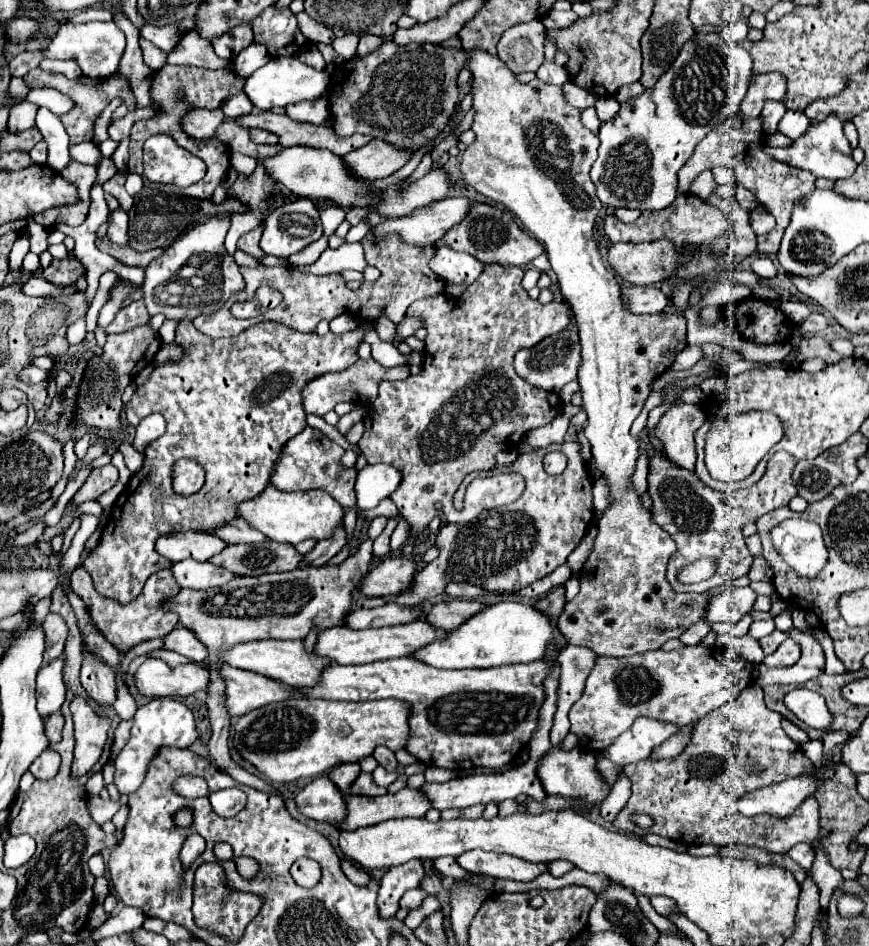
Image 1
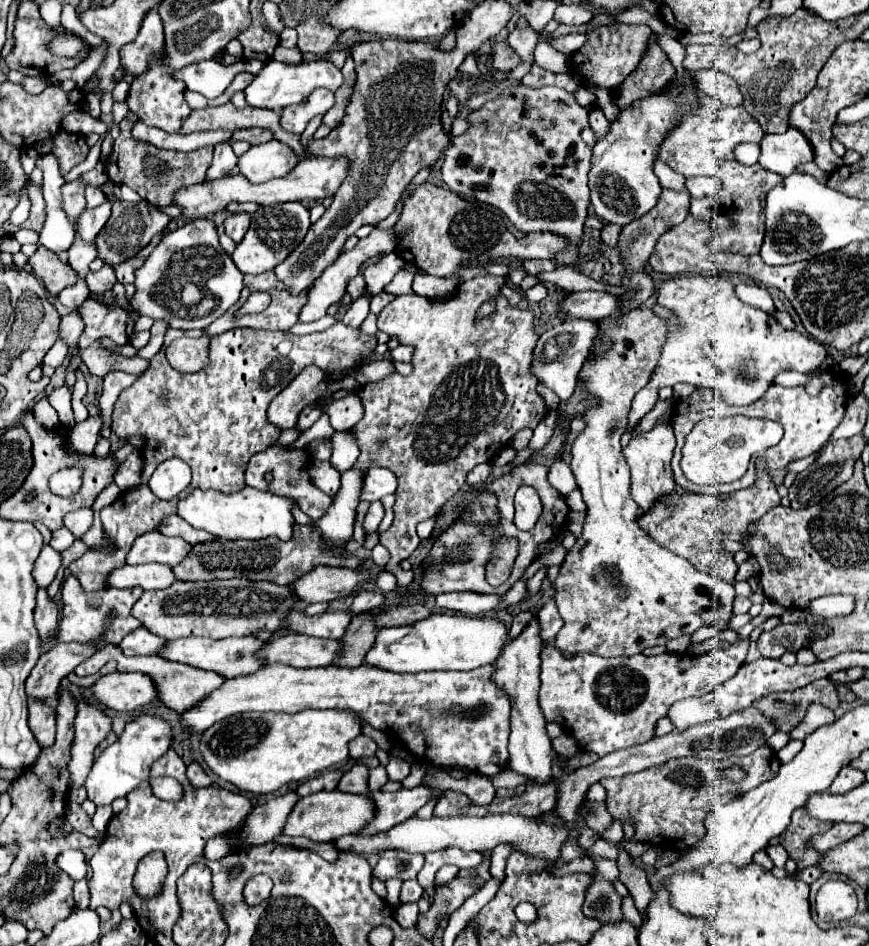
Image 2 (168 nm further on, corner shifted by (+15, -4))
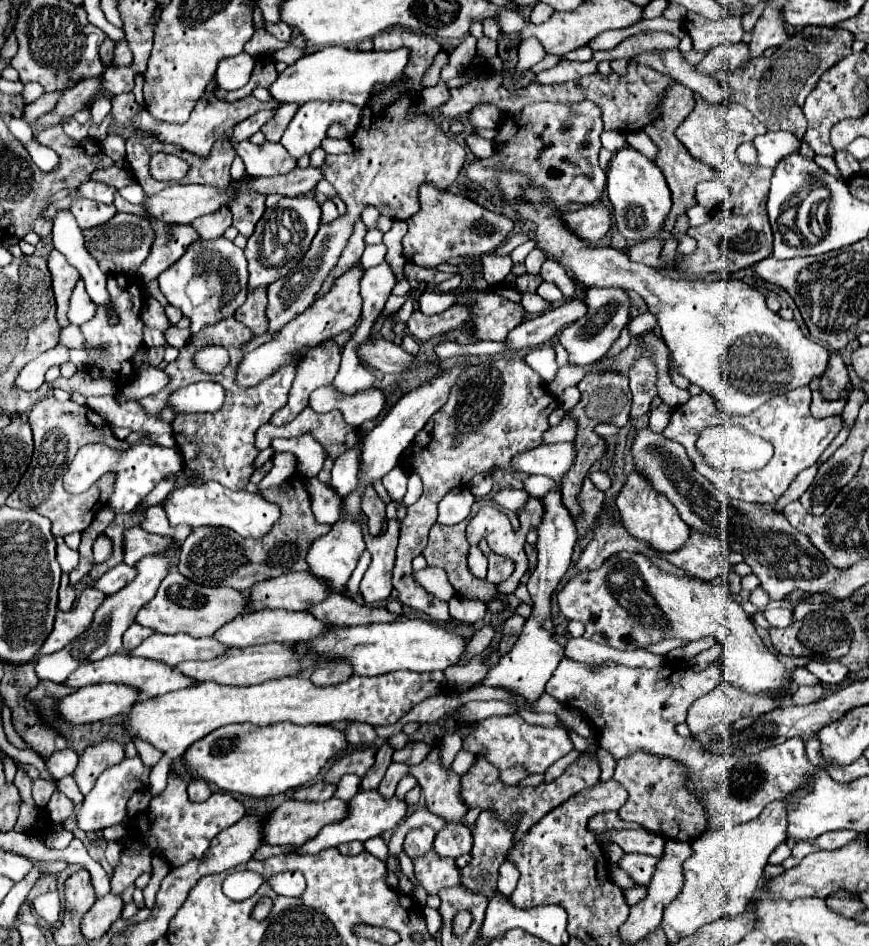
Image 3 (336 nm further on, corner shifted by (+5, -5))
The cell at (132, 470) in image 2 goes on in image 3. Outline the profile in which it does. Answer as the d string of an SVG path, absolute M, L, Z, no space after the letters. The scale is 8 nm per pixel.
M137 443L133 447L129 447L127 451L117 451L111 449L107 445L85 445L79 449L79 453L75 455L75 459L71 461L67 473L65 473L65 489L69 493L83 493L87 491L99 477L103 477L105 473L113 473L115 481L113 481L113 493L109 499L107 506L113 510L115 514L131 513L135 511L135 507L143 501L143 497L165 477L169 475L177 475L179 471L183 471L183 457L177 451L177 447L161 447L161 445L149 445L149 443Z

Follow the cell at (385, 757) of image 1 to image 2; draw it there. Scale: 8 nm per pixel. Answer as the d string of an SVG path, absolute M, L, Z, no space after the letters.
M361 734L361 736L353 738L353 742L349 746L349 752L351 752L351 758L369 758L369 756L375 756L377 744L371 738Z

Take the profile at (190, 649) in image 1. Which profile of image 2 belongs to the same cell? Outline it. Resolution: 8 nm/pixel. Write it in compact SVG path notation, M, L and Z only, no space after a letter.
M141 628L141 630L135 630L131 634L127 634L123 640L121 640L121 650L127 654L127 656L157 656L163 648L165 648L165 638L161 636L155 636L153 632L149 632L147 628Z

